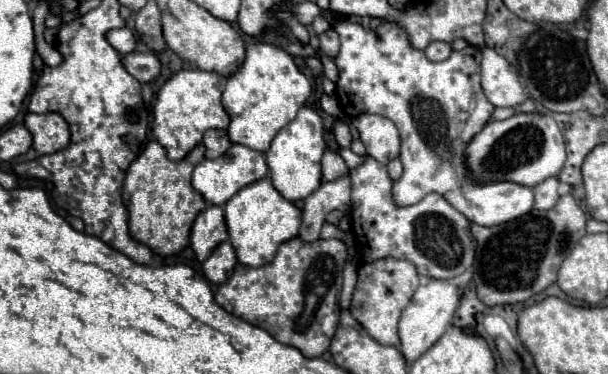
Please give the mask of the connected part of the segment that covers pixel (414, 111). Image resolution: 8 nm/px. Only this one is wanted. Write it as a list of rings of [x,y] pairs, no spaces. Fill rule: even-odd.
[[[337,21],[333,23],[333,29],[337,31],[341,39],[341,51],[335,59],[339,69],[339,81],[337,81],[337,99],[341,103],[341,109],[345,115],[361,115],[361,113],[377,113],[387,119],[391,119],[399,133],[401,133],[401,163],[403,163],[403,175],[393,183],[393,201],[397,207],[407,207],[417,201],[421,201],[427,193],[435,191],[443,195],[457,211],[461,211],[471,223],[493,227],[501,223],[509,223],[533,207],[533,191],[525,185],[509,183],[509,181],[497,181],[497,183],[473,183],[469,177],[469,169],[465,165],[465,147],[477,135],[485,123],[489,123],[493,113],[493,103],[485,97],[481,89],[481,49],[477,47],[465,47],[461,51],[453,51],[445,61],[433,63],[425,57],[423,51],[417,51],[409,45],[407,33],[393,25],[383,23],[377,31],[365,31],[359,23],[351,21]]]

